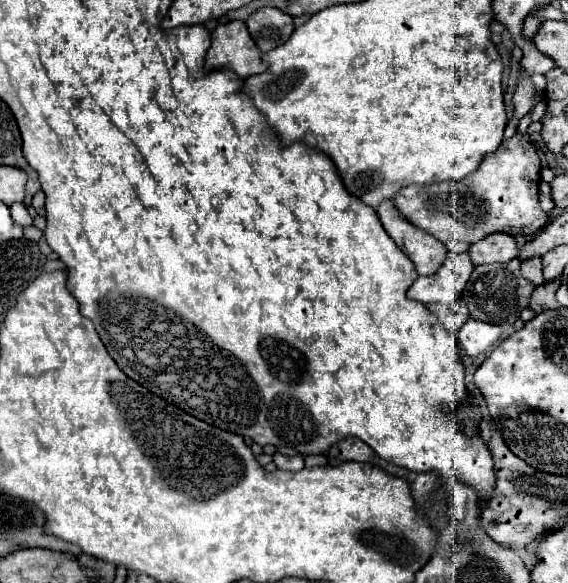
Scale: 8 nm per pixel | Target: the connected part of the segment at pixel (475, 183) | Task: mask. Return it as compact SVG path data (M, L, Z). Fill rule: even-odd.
M515 133L511 139L505 139L495 153L485 157L473 177L465 181L435 183L427 187L405 187L393 199L395 209L409 223L431 233L443 243L449 239L475 243L495 231L503 231L509 235L533 235L545 225L547 213L539 207L541 161L535 149L521 149L521 145L525 143L527 139L521 133Z

